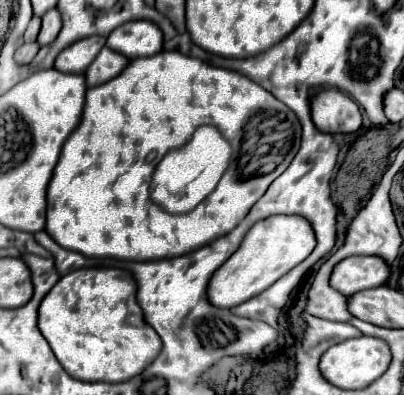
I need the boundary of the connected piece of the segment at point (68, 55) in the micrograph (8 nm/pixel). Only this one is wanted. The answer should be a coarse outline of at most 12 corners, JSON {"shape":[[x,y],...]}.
{"shape":[[85,37],[65,47],[55,69],[85,73],[105,47],[105,37]]}

